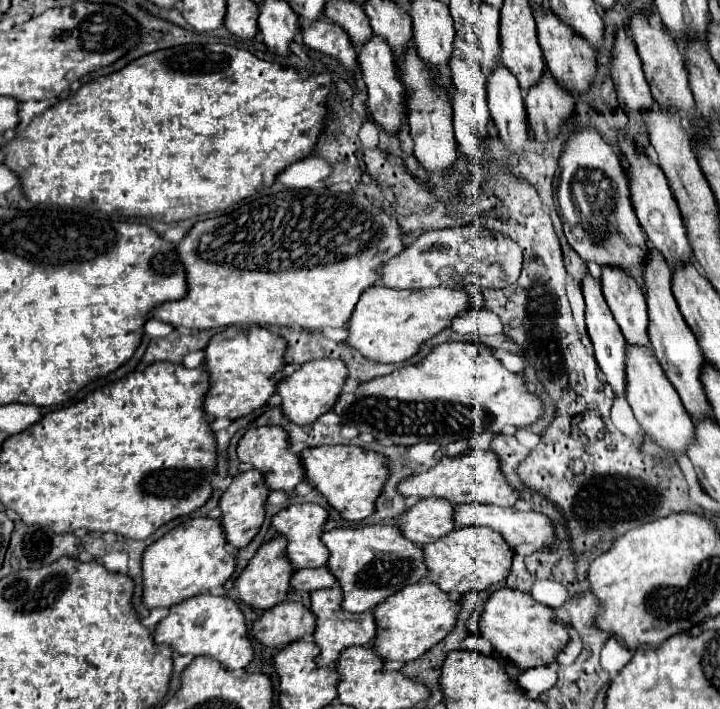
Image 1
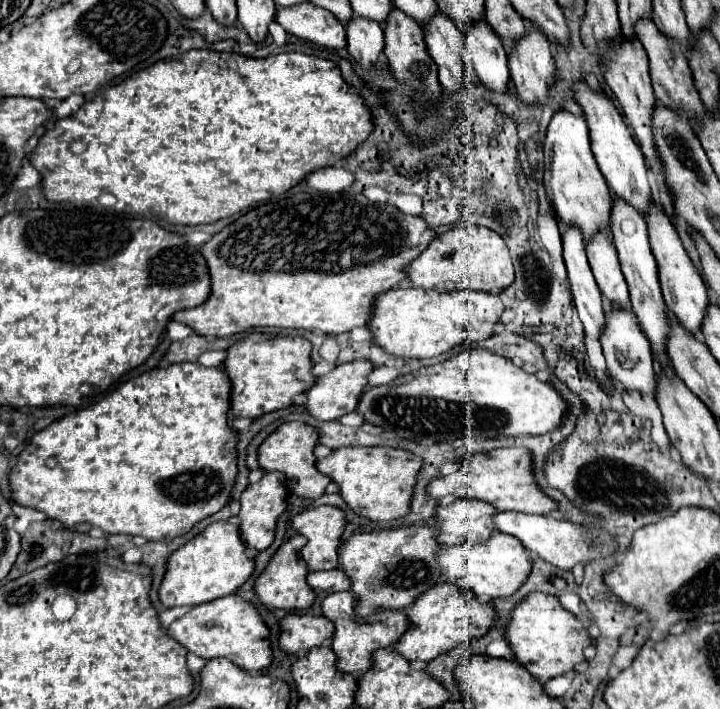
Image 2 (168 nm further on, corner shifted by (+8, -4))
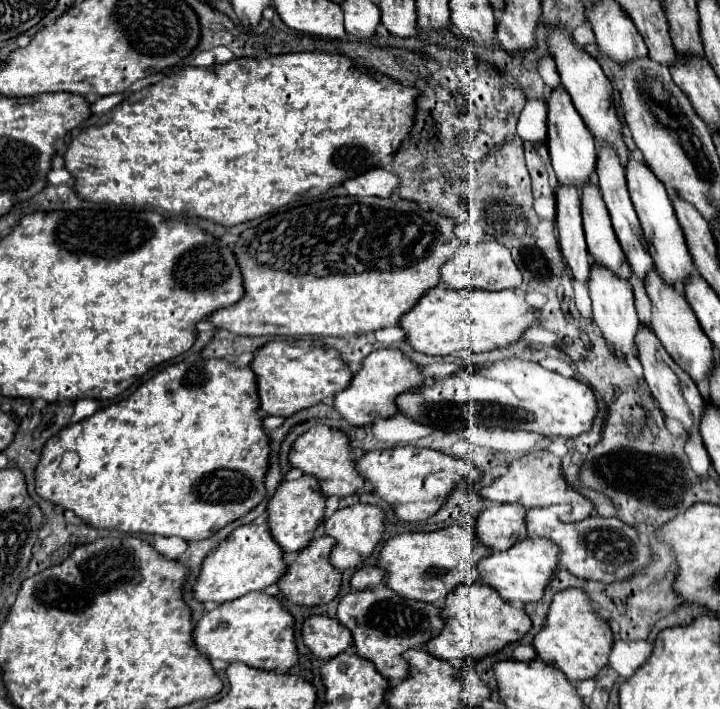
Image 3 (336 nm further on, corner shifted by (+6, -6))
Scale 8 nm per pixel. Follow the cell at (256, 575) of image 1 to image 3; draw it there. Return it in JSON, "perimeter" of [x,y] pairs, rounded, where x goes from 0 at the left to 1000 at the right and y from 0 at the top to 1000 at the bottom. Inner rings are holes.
{"perimeter":[[[450,755],[444,760],[436,760],[425,774],[417,777],[414,788],[400,800],[397,814],[386,822],[389,825],[389,834],[403,848],[408,848],[414,853],[436,856],[436,853],[453,853],[453,850],[458,850],[469,839],[472,825],[475,825],[475,805],[469,805],[458,794],[458,780],[461,780],[464,769],[467,769],[467,760]]]}

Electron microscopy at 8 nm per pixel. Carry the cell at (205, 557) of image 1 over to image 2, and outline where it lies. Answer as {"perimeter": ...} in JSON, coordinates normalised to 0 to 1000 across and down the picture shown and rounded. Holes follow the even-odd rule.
{"perimeter":[[[325,735],[289,740],[278,755],[267,757],[231,788],[231,808],[219,831],[225,853],[278,853],[325,836],[353,805],[353,791],[339,780],[339,774],[342,772]]]}

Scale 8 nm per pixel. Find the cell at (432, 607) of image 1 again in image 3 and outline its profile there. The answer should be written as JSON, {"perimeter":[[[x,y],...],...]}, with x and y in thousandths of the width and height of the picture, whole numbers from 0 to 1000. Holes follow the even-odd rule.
{"perimeter":[[[669,819],[636,825],[631,836],[619,842],[614,865],[619,884],[608,898],[597,901],[592,913],[594,921],[600,921],[603,927],[614,927],[617,932],[669,929],[678,924],[689,924],[700,913],[722,904],[739,887],[739,873],[731,867],[728,859],[711,856],[692,839],[686,828],[672,825]]]}

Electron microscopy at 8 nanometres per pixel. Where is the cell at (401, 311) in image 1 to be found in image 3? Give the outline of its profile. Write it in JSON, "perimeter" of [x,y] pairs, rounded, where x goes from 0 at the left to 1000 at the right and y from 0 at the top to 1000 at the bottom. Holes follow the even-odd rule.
{"perimeter":[[[597,408],[581,430],[564,441],[556,461],[567,470],[567,484],[592,501],[628,501],[636,495],[669,498],[717,484],[744,453],[744,436],[725,413],[667,410],[667,408]]]}

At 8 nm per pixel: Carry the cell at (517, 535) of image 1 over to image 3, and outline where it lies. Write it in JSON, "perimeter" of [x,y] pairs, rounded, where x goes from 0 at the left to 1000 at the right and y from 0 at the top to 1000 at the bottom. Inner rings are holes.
{"perimeter":[[[753,715],[736,718],[731,726],[733,757],[758,757],[778,769],[778,797],[789,803],[794,811],[808,817],[822,817],[833,822],[853,822],[878,814],[883,805],[894,803],[906,788],[906,774],[900,766],[892,766],[886,749],[878,740],[856,729],[814,729],[800,738],[781,738],[778,735],[781,715]]]}

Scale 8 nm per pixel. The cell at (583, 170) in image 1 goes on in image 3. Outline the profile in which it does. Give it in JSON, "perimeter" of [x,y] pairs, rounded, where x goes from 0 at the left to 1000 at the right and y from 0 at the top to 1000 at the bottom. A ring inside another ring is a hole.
{"perimeter":[[[781,120],[767,126],[758,145],[761,145],[761,210],[767,236],[778,258],[800,261],[806,267],[814,255],[828,252],[828,199],[817,185],[814,173],[808,171],[806,159],[797,154],[794,140],[789,137],[789,128],[781,126]]]}

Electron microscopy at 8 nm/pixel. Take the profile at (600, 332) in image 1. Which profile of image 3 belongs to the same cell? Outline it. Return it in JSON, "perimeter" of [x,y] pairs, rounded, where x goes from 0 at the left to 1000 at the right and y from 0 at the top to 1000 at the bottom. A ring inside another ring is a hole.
{"perimeter":[[[775,261],[772,269],[772,323],[781,360],[794,379],[797,394],[814,402],[819,385],[819,360],[811,340],[806,272],[794,261]]]}

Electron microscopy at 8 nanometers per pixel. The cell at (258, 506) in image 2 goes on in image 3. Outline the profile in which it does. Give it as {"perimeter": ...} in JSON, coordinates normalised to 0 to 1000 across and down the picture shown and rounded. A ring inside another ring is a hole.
{"perimeter":[[[422,670],[417,673],[414,678],[394,678],[383,698],[375,704],[372,709],[372,738],[375,738],[375,749],[381,755],[381,760],[386,763],[386,769],[394,774],[394,777],[417,777],[422,772],[428,772],[428,766],[436,760],[436,752],[439,746],[444,743],[444,738],[450,735],[453,729],[453,698],[444,693],[444,681],[436,670]]]}

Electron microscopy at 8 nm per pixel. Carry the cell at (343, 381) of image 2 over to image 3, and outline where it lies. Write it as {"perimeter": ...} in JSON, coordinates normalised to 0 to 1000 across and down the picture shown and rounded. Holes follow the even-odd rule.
{"perimeter":[[[547,489],[522,492],[506,506],[506,515],[492,529],[486,546],[472,551],[472,557],[464,560],[464,574],[481,594],[492,599],[514,599],[519,594],[542,591],[553,585],[550,560],[556,554],[564,554],[572,546],[589,543],[589,537],[592,532],[586,526],[586,518],[578,515],[572,506],[567,506],[556,492],[547,492]]]}

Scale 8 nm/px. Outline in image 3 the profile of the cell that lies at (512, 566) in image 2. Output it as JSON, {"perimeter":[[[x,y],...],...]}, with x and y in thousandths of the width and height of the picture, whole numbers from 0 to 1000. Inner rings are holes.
{"perimeter":[[[728,760],[700,780],[683,780],[667,794],[667,819],[681,822],[692,836],[717,856],[736,848],[750,848],[756,831],[764,825],[769,805],[778,797],[778,772],[761,760]]]}

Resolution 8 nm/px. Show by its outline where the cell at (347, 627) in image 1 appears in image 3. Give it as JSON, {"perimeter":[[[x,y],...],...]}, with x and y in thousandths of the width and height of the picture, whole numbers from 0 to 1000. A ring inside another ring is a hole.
{"perimeter":[[[536,825],[478,839],[469,850],[469,876],[489,890],[494,921],[517,932],[522,944],[544,963],[569,955],[569,938],[558,921],[575,913],[586,913],[617,887],[614,856],[556,842]]]}

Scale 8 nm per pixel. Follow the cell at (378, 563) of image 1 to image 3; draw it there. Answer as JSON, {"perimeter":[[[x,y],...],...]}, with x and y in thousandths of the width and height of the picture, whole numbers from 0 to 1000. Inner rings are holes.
{"perimeter":[[[622,743],[603,752],[558,752],[542,760],[525,786],[525,800],[536,805],[536,819],[544,834],[578,848],[614,850],[633,825],[664,819],[664,794],[683,777],[661,757],[656,743]]]}

